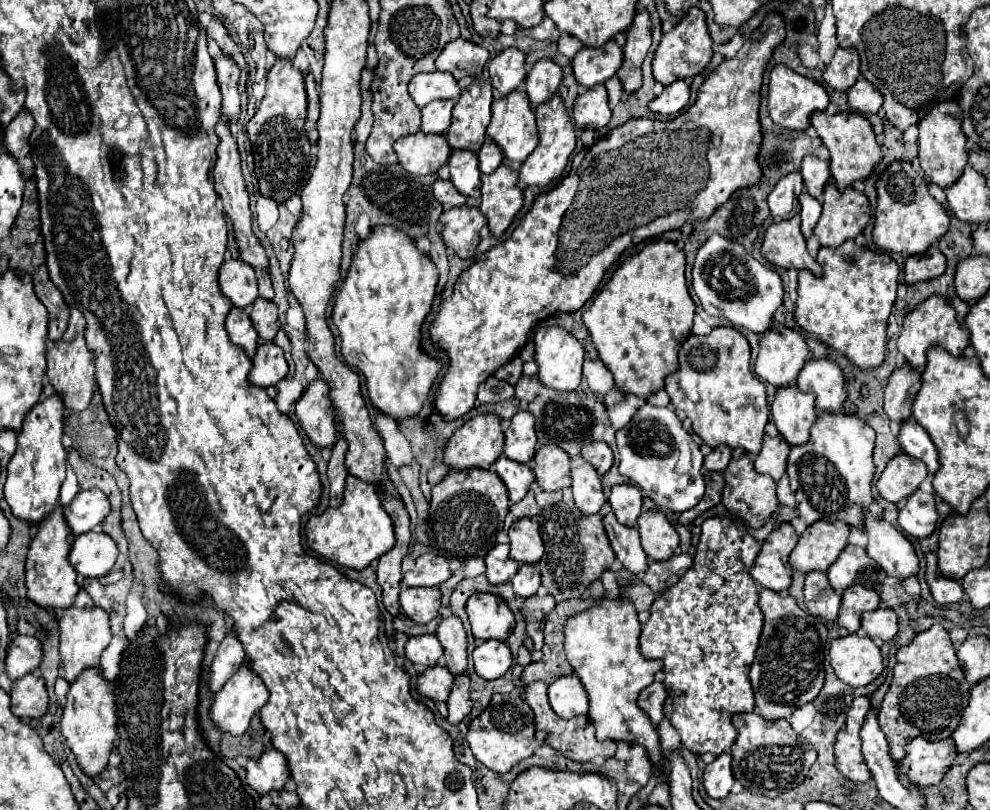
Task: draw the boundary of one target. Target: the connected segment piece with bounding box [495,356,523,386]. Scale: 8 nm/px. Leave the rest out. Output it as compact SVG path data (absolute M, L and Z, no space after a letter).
M515 356L511 362L507 362L505 366L501 366L497 372L495 372L495 378L499 378L499 380L507 380L509 384L517 384L517 380L519 380L519 376L521 376L521 372L523 372L523 360L519 358L519 356Z

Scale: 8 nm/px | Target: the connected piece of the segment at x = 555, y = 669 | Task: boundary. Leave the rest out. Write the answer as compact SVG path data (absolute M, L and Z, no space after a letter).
M571 598L557 602L555 608L545 618L545 644L543 644L543 660L533 662L523 668L521 682L531 684L543 680L553 684L563 674L573 674L573 668L563 652L563 620L577 612L587 610L595 604L595 598Z

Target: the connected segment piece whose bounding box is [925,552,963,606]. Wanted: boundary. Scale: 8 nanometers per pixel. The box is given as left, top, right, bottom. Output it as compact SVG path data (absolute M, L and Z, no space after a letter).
M927 552L925 554L927 558L927 584L931 588L931 594L935 598L937 604L955 604L955 602L961 602L963 598L963 588L951 580L951 578L943 578L939 576L939 570L937 570L937 554L935 552Z

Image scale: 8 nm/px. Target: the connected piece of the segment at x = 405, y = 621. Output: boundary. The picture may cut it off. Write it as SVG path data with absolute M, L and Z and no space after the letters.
M397 614L397 616L393 618L393 628L395 628L397 632L407 634L407 636L419 636L419 634L431 634L431 632L435 632L437 622L431 620L429 624L415 624L415 622L411 622L405 614Z

